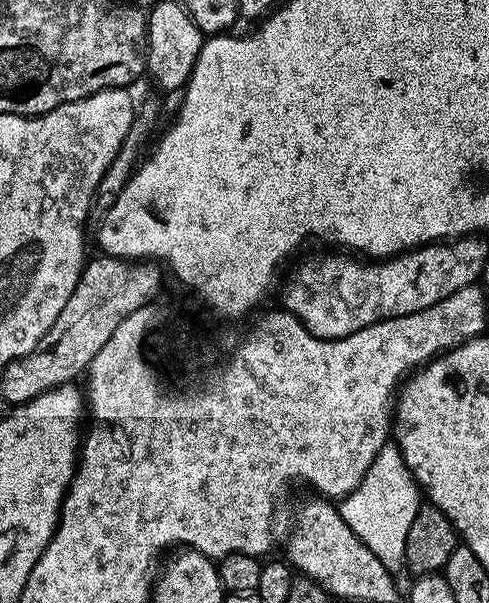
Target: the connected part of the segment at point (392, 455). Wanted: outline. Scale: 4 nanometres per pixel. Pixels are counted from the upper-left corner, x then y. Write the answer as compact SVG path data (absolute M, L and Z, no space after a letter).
M389 442L378 450L378 458L366 470L362 482L356 489L339 501L340 516L370 546L374 558L386 566L393 574L405 571L406 534L410 534L410 526L414 523L414 514L418 514L422 503L422 493L412 477L412 472L400 453L395 442Z

